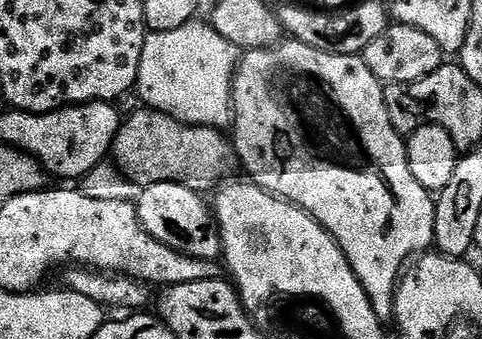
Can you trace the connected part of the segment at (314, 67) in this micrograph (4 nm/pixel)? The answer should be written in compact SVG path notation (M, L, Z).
M291 37L273 47L244 51L232 78L230 142L251 182L310 213L338 241L338 249L350 261L354 277L362 281L374 313L388 321L396 313L396 288L406 264L433 246L436 201L433 192L418 185L410 173L406 139L392 124L384 91L385 84L366 69L360 55L322 53Z

